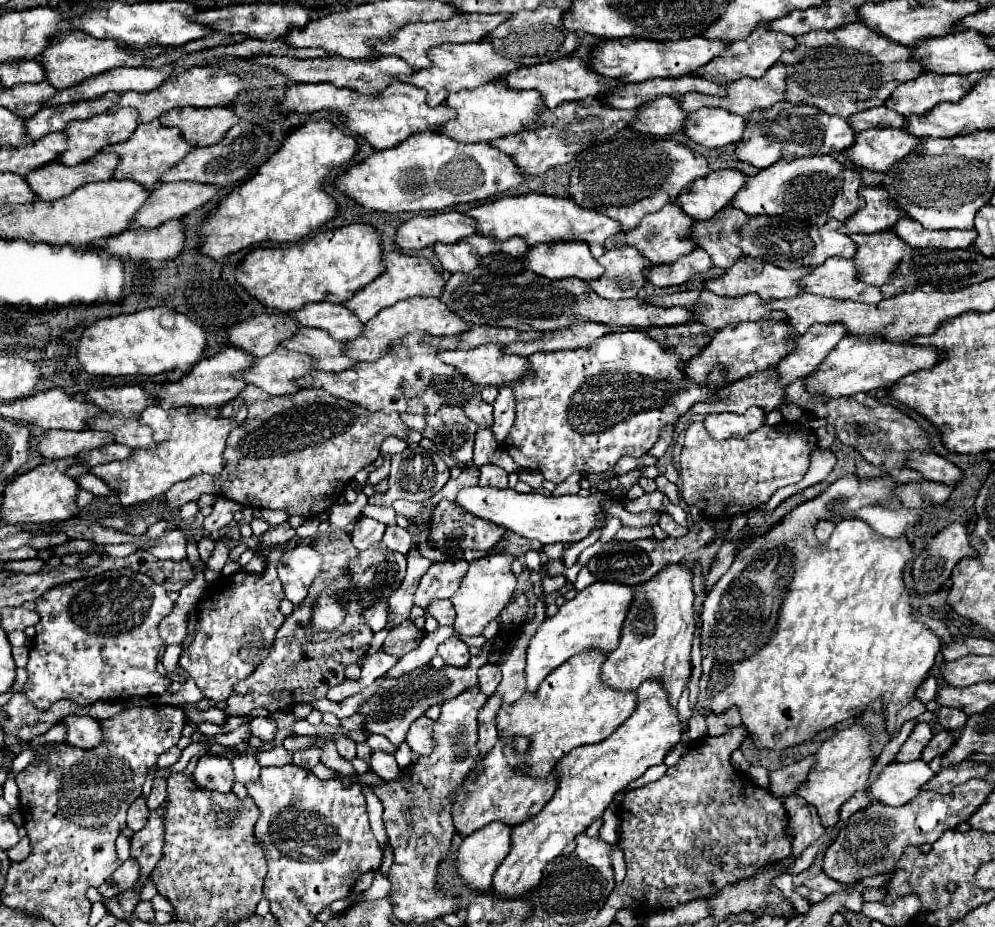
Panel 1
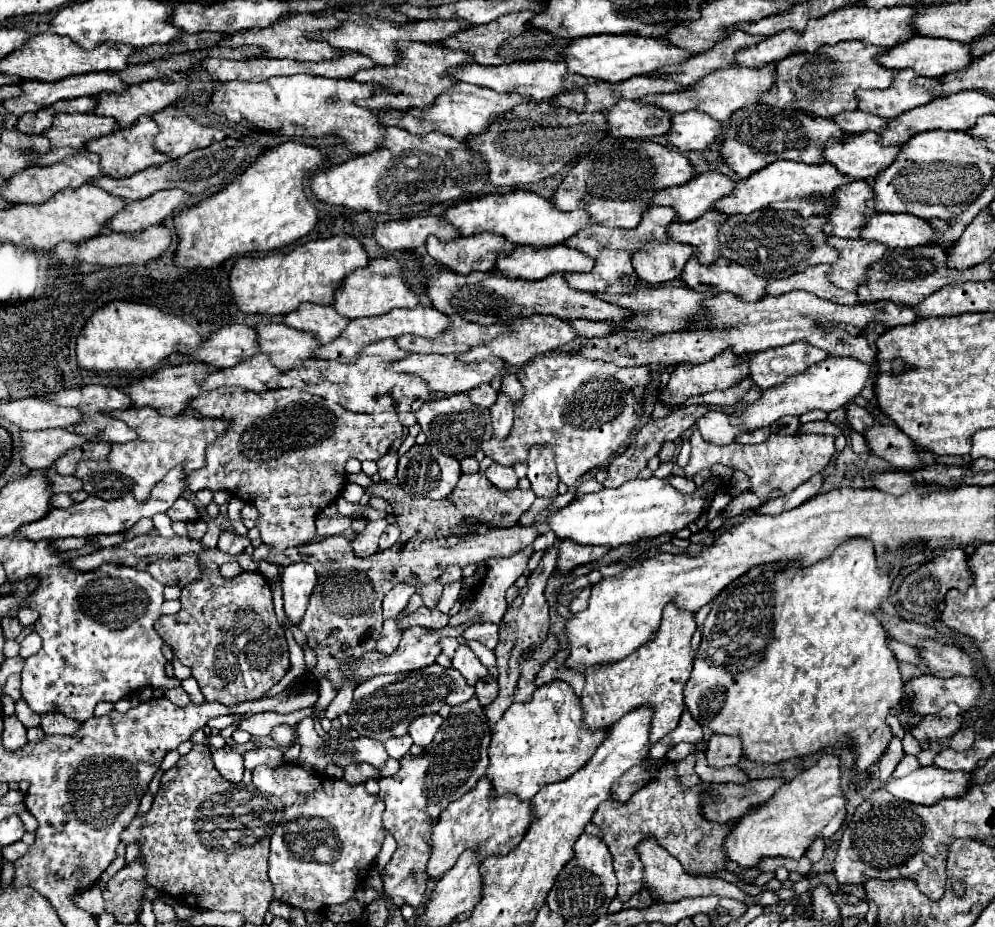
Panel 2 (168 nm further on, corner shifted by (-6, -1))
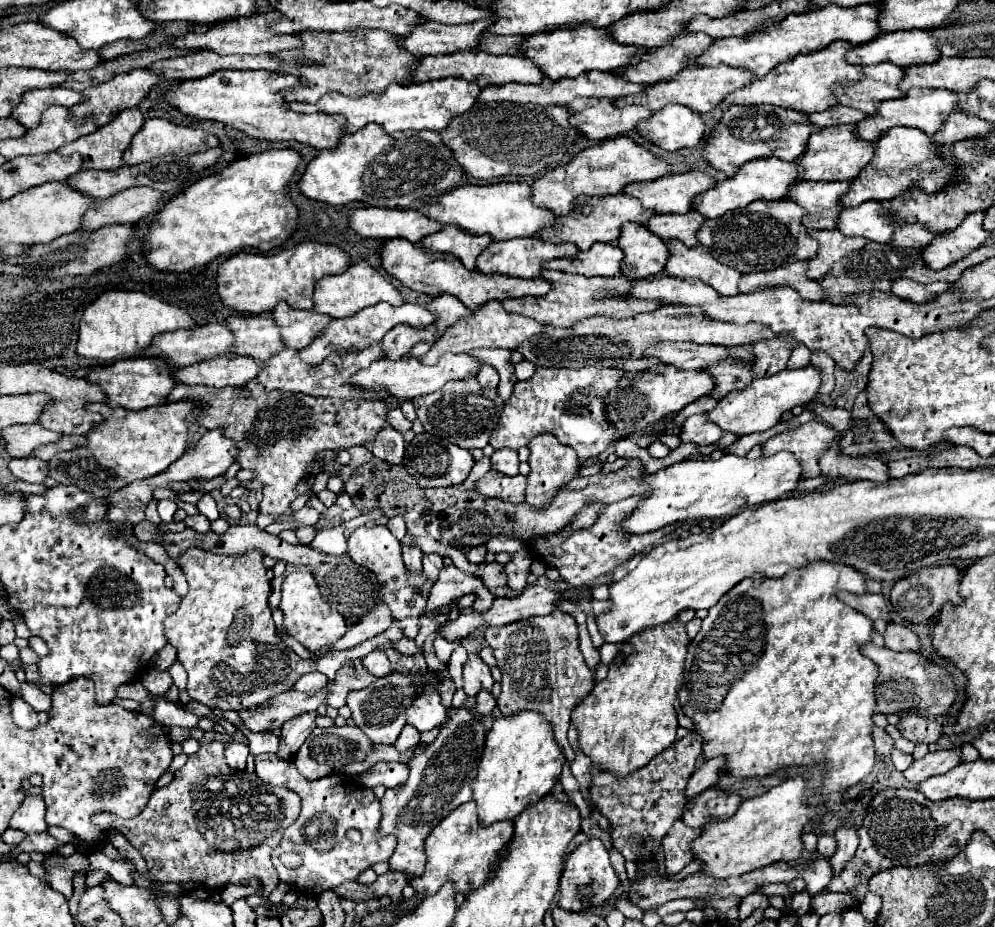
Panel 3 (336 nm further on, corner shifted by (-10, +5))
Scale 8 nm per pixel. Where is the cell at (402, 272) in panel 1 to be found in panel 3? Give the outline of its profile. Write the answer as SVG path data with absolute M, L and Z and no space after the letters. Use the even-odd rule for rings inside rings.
M358 261L350 265L342 275L324 277L316 283L314 291L314 311L330 315L332 319L338 317L352 317L354 313L362 311L364 307L372 307L378 303L390 303L390 305L402 305L404 299L396 287L392 287L374 267L370 267L368 261Z

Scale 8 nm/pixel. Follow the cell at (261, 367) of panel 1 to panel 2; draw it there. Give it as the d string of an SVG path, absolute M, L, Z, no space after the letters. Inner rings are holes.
M258 353L256 357L252 357L252 361L242 361L240 365L222 369L206 377L206 381L202 381L202 387L210 391L210 389L224 387L224 385L236 385L248 391L264 393L268 391L266 383L278 377L278 373L282 371L278 371L278 367L270 361L270 357L266 353Z

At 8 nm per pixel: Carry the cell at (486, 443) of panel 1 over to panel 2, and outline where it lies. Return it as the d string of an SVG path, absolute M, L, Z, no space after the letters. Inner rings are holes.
M498 397L496 405L492 405L490 409L492 413L492 427L494 427L494 439L506 439L510 429L512 429L512 417L514 417L514 409L512 405L508 405L506 397Z

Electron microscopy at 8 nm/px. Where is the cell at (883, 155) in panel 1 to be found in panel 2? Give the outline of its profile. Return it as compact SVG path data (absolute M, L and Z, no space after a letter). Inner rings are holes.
M858 133L858 135L846 135L844 141L832 141L832 145L828 145L828 151L826 151L826 161L834 163L848 177L874 179L880 171L888 169L894 163L900 151L902 149L896 145L880 143L878 133Z

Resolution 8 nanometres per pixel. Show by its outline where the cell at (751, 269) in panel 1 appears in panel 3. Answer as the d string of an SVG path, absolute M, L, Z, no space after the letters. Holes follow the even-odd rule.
M678 239L666 241L670 257L664 267L664 271L672 277L696 277L714 287L720 295L736 295L738 291L738 279L740 273L732 267L724 267L722 263L716 263L712 255L704 247L686 247Z

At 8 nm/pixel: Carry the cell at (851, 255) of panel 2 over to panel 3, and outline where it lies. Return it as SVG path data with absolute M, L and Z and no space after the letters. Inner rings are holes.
M808 229L808 235L812 235L812 239L818 241L818 253L814 259L808 261L808 269L806 269L806 275L810 279L822 279L824 273L830 271L838 259L842 259L846 253L858 251L866 245L864 237L846 237L836 229L832 229L832 231Z

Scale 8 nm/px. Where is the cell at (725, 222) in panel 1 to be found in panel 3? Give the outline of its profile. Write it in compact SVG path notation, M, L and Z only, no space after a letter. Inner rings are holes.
M688 211L684 215L654 215L646 229L650 229L660 239L678 239L688 247L696 247L696 231L704 223L704 217L698 211Z

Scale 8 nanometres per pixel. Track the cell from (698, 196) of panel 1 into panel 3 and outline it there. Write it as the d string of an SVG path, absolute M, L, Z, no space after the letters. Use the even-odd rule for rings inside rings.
M688 171L682 175L664 175L652 183L632 183L632 187L624 187L624 195L636 197L640 199L640 203L654 211L654 213L688 213L690 211L690 199L698 193L708 191L710 187L714 187L714 179L710 179L706 173L700 171Z

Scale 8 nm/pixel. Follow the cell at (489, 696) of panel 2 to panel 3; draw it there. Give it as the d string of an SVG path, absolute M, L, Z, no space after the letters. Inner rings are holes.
M480 691L480 695L476 695L476 713L478 715L490 715L492 713L492 709L496 707L496 699L492 697L492 693L488 693L488 691Z

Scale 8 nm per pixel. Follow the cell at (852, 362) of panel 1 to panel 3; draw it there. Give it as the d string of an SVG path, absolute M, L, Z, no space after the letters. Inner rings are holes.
M808 365L804 369L784 369L780 373L768 375L768 377L760 377L754 379L748 387L744 387L742 391L730 391L724 399L720 399L716 403L716 407L712 411L706 413L706 417L716 423L722 431L730 431L736 437L744 437L756 431L766 431L770 427L774 427L784 411L794 409L796 405L806 405L810 401L818 399L818 387L820 387L820 373L816 367Z

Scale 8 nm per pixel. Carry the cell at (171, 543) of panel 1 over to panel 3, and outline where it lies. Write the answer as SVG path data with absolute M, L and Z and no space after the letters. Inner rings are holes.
M162 499L162 501L158 501L158 513L160 513L160 519L164 523L168 523L168 521L174 519L176 509L178 509L178 505L176 505L174 499Z

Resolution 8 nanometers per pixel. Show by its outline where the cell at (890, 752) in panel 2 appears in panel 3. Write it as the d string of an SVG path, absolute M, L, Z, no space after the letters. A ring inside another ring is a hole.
M874 727L874 729L872 729L872 739L874 739L874 749L876 749L876 753L880 753L880 755L884 755L884 757L892 753L894 741L892 741L892 737L890 737L884 729Z

